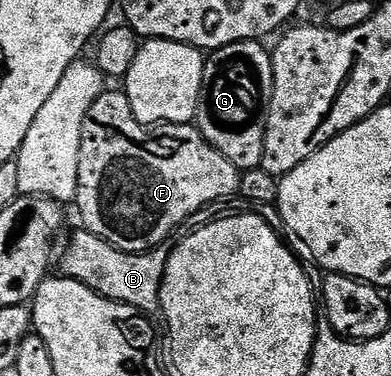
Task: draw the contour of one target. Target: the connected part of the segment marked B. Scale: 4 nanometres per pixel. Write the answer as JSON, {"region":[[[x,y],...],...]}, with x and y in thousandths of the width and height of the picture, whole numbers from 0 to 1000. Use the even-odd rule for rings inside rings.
{"region":[[[210,604],[194,609],[194,620],[174,636],[171,665],[161,673],[159,734],[182,737],[197,753],[248,774],[269,795],[353,822],[368,838],[404,835],[409,830],[407,777],[427,707],[430,665],[417,657],[399,657],[379,662],[371,673],[325,673],[315,662],[302,662],[297,652],[284,652],[269,636],[238,625],[223,609]]]}

